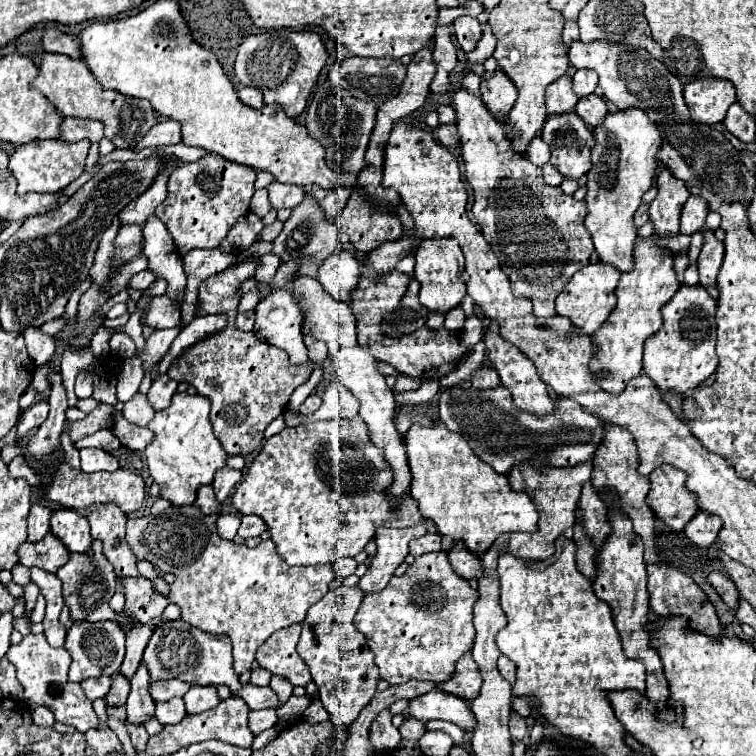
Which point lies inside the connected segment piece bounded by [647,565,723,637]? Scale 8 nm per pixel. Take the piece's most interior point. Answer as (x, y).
(671, 593)

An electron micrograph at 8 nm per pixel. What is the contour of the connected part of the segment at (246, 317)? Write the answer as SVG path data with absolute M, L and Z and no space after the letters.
M254 310L239 314L235 320L235 325L242 331L252 331L255 324Z

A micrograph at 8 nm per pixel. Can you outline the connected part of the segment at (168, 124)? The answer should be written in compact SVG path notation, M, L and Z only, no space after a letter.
M163 119L159 123L155 123L149 133L137 143L137 151L145 149L145 147L161 147L161 145L171 145L171 143L179 143L181 141L181 131L179 131L179 123L175 123L173 119Z

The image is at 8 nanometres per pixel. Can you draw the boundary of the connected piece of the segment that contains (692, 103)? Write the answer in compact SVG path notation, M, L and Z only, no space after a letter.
M715 77L687 83L683 95L691 117L705 125L723 121L729 105L737 101L733 83L727 79L715 79Z

